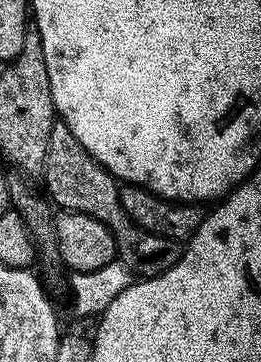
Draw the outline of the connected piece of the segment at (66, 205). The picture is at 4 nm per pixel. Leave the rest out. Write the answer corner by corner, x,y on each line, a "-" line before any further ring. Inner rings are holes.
56,123
52,127
52,135
48,139
48,151
44,166
44,178
49,200
59,210
83,213
108,227
114,236
114,247
117,256
138,275
153,275
163,273
168,267
178,262
180,249
168,237
144,231
124,211
118,194
119,182
89,153
68,131
68,127

